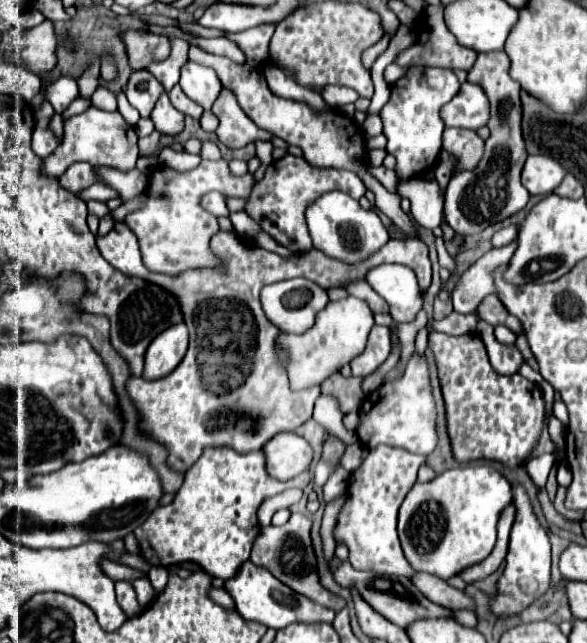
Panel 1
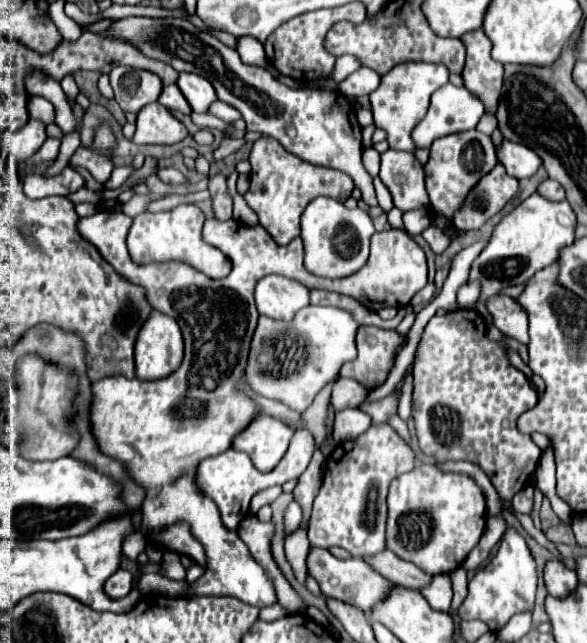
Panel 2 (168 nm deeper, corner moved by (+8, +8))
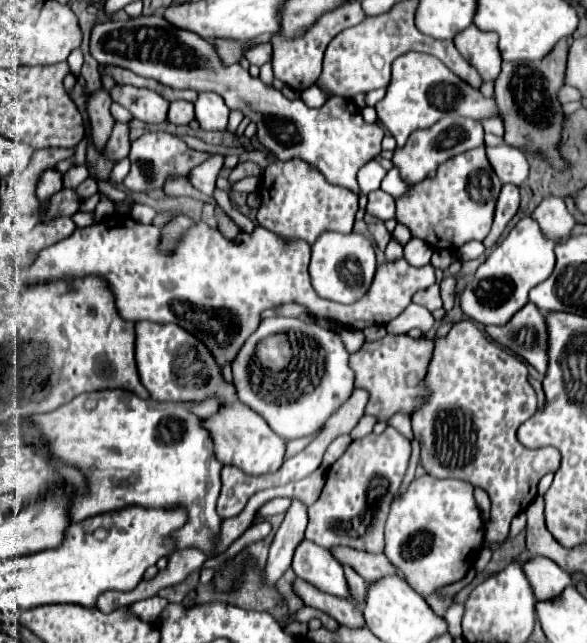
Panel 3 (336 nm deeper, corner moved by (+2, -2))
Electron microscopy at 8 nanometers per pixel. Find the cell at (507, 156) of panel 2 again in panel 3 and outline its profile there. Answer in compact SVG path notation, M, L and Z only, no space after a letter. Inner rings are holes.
M501 144L495 148L487 146L487 160L503 184L519 186L529 174L527 158L519 148L513 148L507 144Z

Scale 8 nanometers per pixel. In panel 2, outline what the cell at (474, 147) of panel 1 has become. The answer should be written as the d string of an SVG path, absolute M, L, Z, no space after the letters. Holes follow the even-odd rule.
M467 130L437 138L431 144L429 162L425 164L425 186L429 192L431 208L451 220L455 208L459 208L461 200L465 200L465 192L469 192L469 188L473 188L473 184L493 168L493 164L497 164L493 142L479 130Z

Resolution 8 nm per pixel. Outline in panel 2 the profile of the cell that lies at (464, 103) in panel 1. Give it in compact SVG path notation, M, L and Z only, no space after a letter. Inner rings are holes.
M451 82L445 84L443 88L439 88L433 96L431 96L431 106L427 116L417 124L417 128L413 130L413 140L417 144L417 148L429 148L431 142L435 138L441 138L445 134L453 134L453 132L461 132L461 130L471 130L477 126L479 118L483 116L483 108L481 108L481 100L471 94L467 88L459 88L453 86Z

